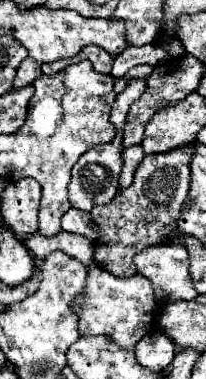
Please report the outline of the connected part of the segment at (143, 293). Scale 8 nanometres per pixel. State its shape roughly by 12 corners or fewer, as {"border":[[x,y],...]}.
{"border":[[90,266],[74,300],[82,336],[132,348],[158,304],[142,274],[114,278]]}

